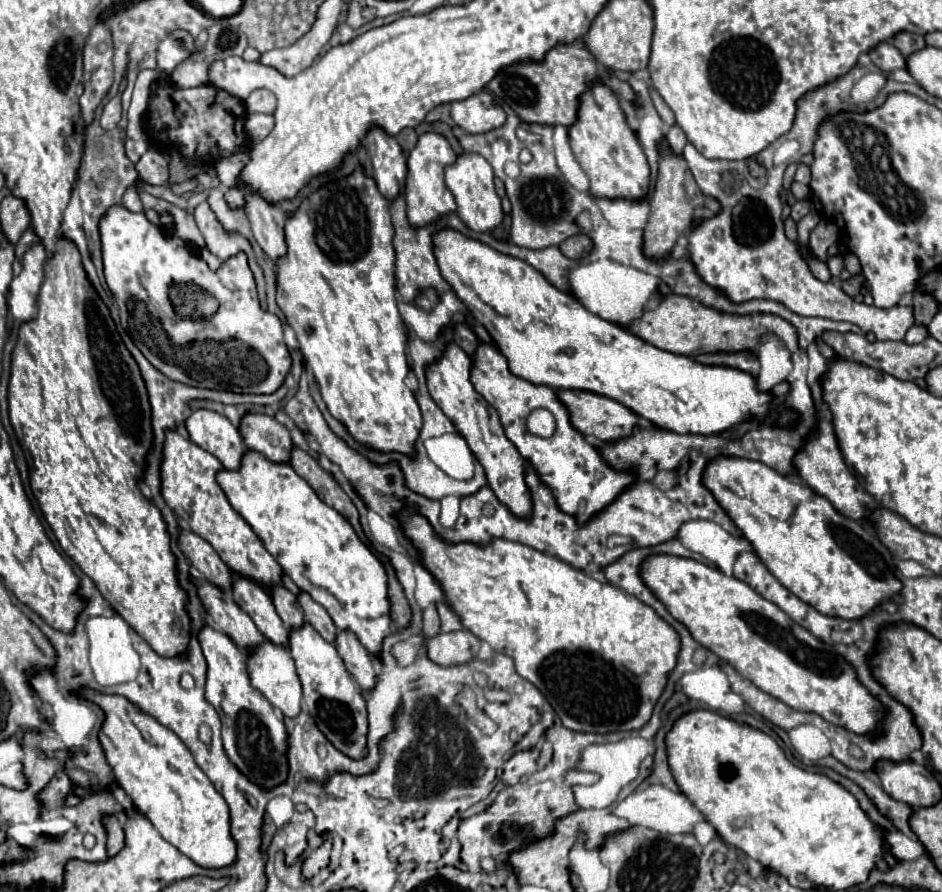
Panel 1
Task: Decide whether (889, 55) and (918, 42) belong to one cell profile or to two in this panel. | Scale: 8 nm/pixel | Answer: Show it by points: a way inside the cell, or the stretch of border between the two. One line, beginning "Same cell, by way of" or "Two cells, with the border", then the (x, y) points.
Two cells, with the border (891, 41), (892, 44), (896, 46), (898, 50), (900, 50), (902, 56), (906, 57)

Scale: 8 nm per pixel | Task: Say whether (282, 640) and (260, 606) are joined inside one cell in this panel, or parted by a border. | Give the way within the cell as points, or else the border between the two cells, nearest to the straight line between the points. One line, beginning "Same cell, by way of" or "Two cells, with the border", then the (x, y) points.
Same cell, by way of (274, 627)

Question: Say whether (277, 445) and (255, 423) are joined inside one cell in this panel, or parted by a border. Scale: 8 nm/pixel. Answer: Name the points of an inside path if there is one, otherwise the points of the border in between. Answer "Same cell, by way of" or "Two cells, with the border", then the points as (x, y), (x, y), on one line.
Same cell, by way of (266, 434)

